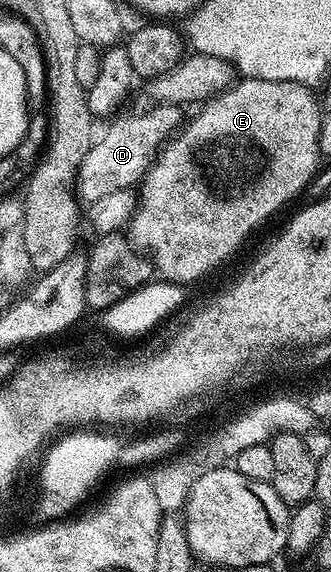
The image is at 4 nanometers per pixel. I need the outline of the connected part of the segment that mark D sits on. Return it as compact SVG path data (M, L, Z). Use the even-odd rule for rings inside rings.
M160 103L151 108L151 111L142 111L127 119L115 118L115 123L91 142L76 180L76 195L83 204L100 201L100 197L116 193L116 189L130 189L139 184L162 144L182 126L184 115L178 112L181 110L175 104Z

